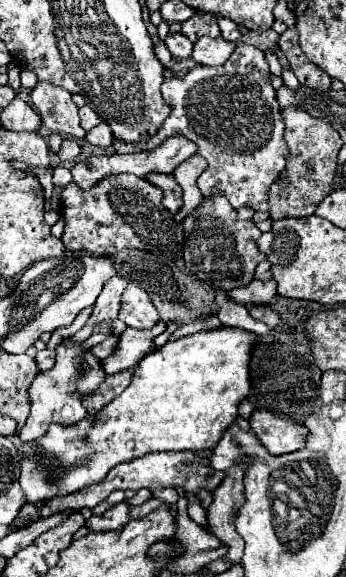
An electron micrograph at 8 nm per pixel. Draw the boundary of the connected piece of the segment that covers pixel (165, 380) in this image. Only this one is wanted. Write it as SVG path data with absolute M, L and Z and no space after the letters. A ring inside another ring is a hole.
M217 328L211 332L199 332L191 336L183 336L177 340L169 340L165 346L147 354L141 364L133 372L133 380L129 388L109 402L101 412L97 422L85 418L75 426L49 426L49 432L39 438L35 444L41 446L45 460L23 458L21 464L21 488L29 502L41 502L43 498L51 498L57 494L69 494L77 490L77 486L89 486L89 482L101 482L105 474L125 462L127 458L139 458L139 454L147 452L163 452L163 450L205 450L215 448L221 440L221 434L229 430L237 422L237 406L249 396L251 388L251 370L249 362L253 350L259 346L259 338L253 332L241 328ZM49 466L61 466L59 478L49 482L51 472Z

